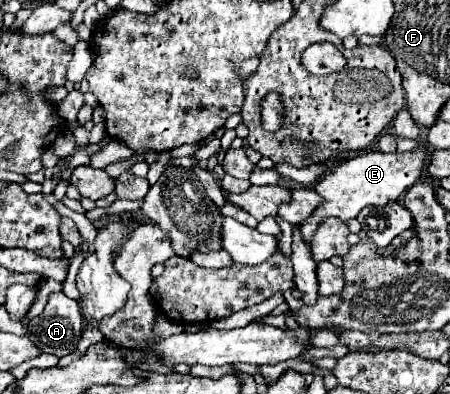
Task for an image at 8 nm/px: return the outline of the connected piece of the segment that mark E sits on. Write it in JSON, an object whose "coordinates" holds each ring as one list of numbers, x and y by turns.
{"coordinates":[[417,146,411,152,395,152,395,154,383,154,383,152,367,152,359,154,351,160,345,160,339,164,333,172,325,174,325,178,317,184,317,192,325,198,325,202,299,226,305,240,311,240,313,232,317,230,319,222,325,218,339,218,343,222,357,218,357,214,365,206,385,206,389,202,399,200,403,192,407,192,423,174,427,166,427,148]]}

